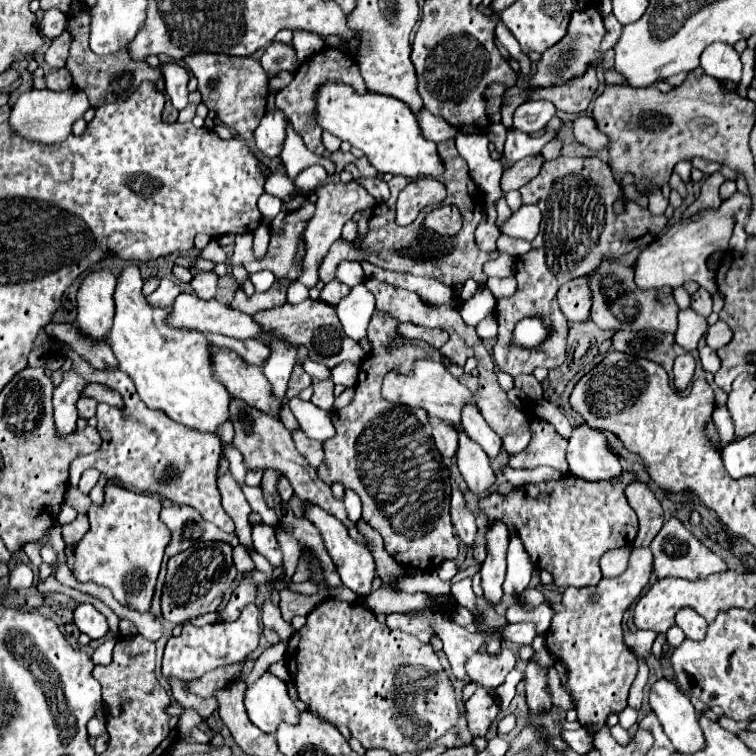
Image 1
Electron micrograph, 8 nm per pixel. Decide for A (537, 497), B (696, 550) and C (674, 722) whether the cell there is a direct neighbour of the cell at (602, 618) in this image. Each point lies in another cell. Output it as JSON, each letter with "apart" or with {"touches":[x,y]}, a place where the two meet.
{"A":{"touches":[582,586]},"B":{"touches":[652,558]},"C":"apart"}

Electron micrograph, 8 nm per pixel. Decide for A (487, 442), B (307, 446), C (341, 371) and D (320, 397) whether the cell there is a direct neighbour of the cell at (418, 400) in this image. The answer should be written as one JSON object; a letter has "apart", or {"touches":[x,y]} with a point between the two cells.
{"A":{"touches":[461,413]},"B":"apart","C":"apart","D":"apart"}

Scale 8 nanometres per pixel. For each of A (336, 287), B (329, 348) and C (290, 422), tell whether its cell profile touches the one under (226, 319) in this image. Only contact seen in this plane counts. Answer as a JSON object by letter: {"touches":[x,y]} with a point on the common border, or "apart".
{"A":"apart","B":{"touches":[260,327]},"C":"apart"}

